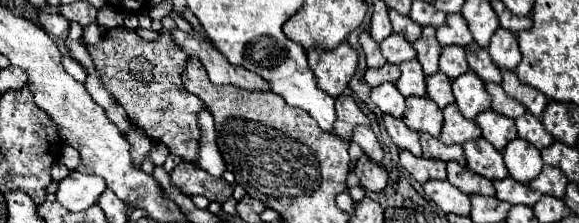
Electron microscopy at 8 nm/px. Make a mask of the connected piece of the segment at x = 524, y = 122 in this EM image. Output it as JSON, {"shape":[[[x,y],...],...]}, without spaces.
{"shape":[[[526,112],[524,116],[520,116],[516,120],[516,128],[518,128],[518,136],[530,144],[534,144],[538,150],[550,146],[554,142],[554,138],[544,130],[540,118],[532,116],[530,112]]]}

